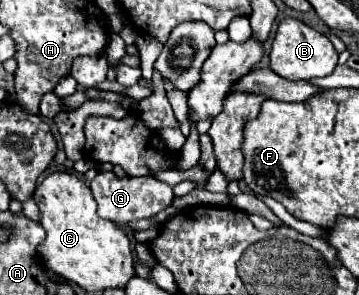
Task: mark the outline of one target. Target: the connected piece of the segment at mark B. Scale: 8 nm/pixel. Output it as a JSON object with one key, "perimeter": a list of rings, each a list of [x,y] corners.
{"perimeter":[[[285,18],[277,28],[277,36],[269,52],[269,68],[277,76],[283,76],[287,80],[311,80],[319,76],[329,76],[337,66],[337,58],[339,54],[335,52],[327,36],[315,32],[295,18]]]}

